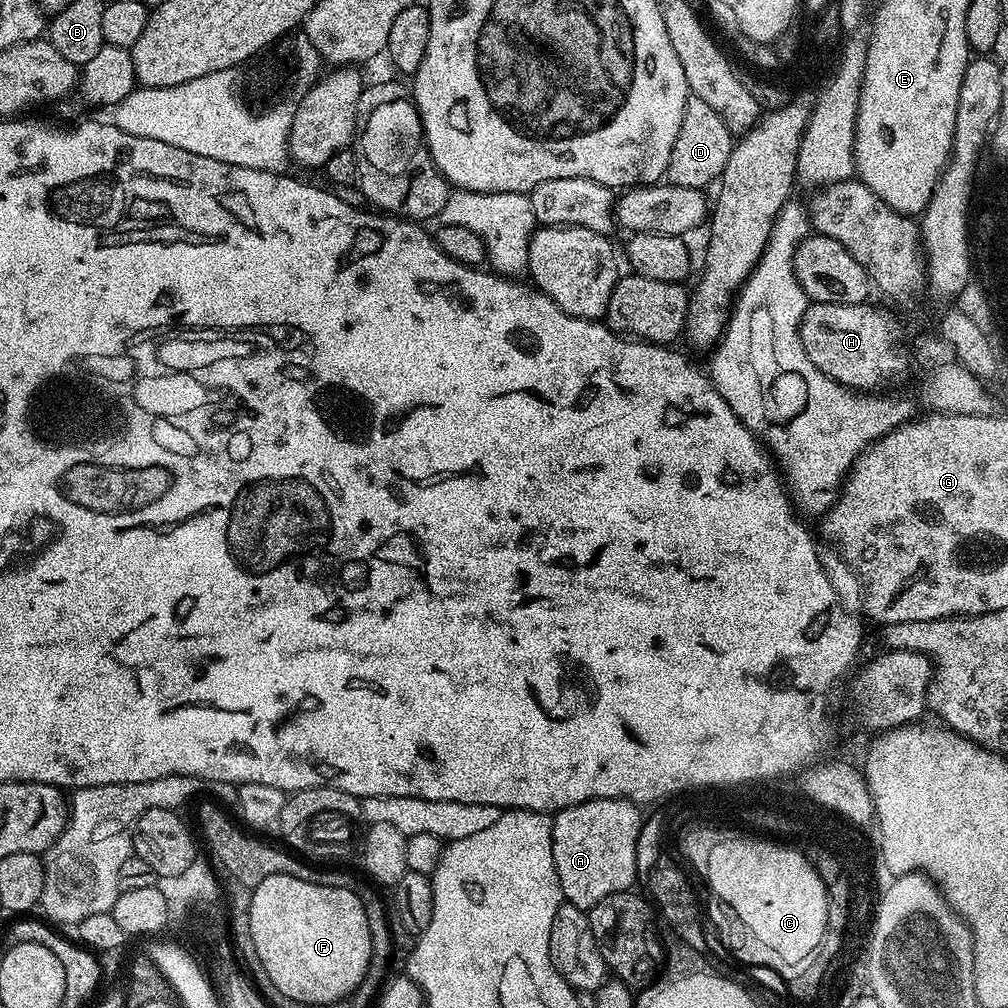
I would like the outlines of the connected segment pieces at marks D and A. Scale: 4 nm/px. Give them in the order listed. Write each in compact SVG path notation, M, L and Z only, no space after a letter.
M689 95L682 126L678 130L678 138L674 142L674 150L670 150L670 162L666 180L673 188L707 189L711 180L719 181L724 175L724 168L734 147L734 133L726 126L726 122L702 98Z
M598 796L559 809L552 820L552 857L567 903L585 910L615 892L627 892L638 880L635 847L642 815L635 803L618 796Z

